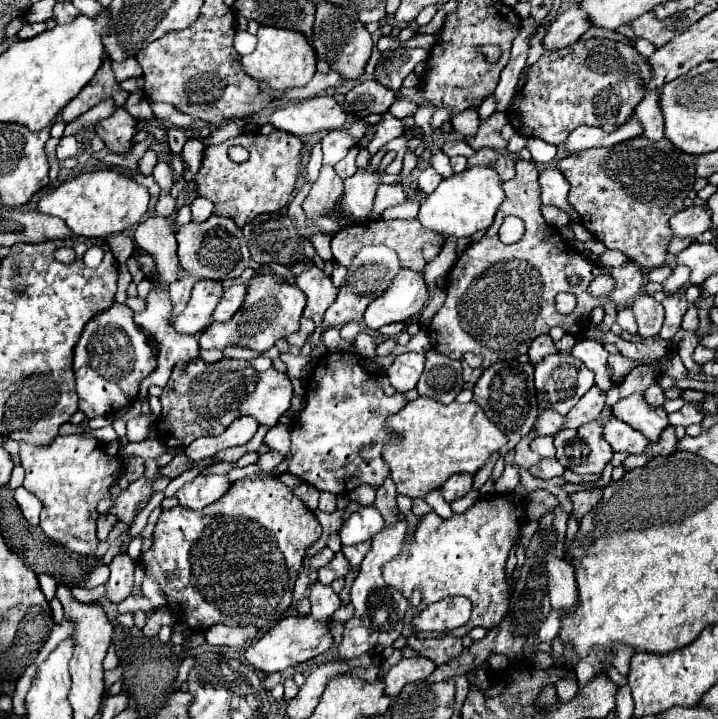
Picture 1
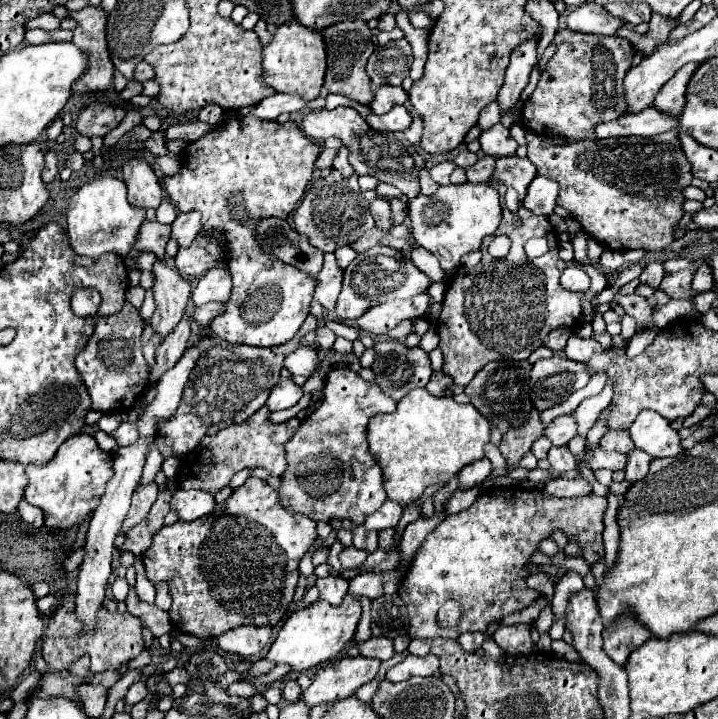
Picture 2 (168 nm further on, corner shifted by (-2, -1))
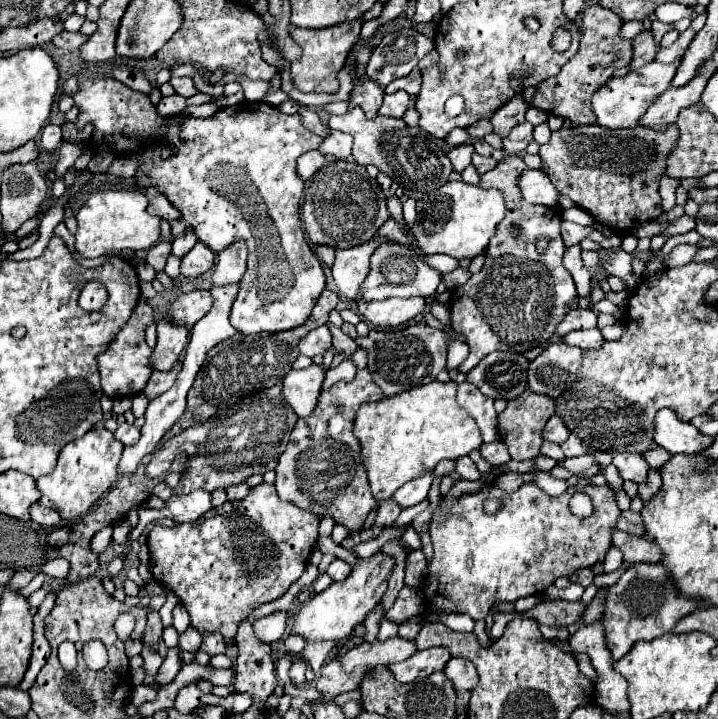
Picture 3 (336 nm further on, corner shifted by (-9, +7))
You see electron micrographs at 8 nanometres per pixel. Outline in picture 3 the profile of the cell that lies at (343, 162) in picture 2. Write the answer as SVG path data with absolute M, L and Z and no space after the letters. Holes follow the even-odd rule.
M331 131L323 139L323 143L319 145L319 151L323 155L333 155L337 159L349 159L349 155L351 155L351 143L353 143L353 137L349 137L347 133Z

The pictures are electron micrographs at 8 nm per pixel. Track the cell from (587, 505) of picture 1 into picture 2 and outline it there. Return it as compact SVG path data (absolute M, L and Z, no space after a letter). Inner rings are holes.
M518 485L500 489L496 493L484 493L480 495L470 509L464 509L456 515L448 515L422 543L418 549L406 577L402 579L398 587L398 595L406 603L410 629L410 639L434 639L434 637L446 637L446 639L458 639L458 635L467 631L486 631L492 621L500 621L502 617L508 617L516 611L522 611L534 601L534 595L530 595L530 589L526 589L526 573L522 571L522 565L530 561L530 555L538 549L538 543L546 539L552 531L560 529L568 537L576 537L580 547L584 549L584 559L592 565L596 563L598 555L604 553L602 547L602 515L606 511L606 497L596 495L582 495L582 497L554 497L540 489L522 489ZM456 599L464 607L464 617L456 629L440 629L436 625L436 613L444 605L444 601Z

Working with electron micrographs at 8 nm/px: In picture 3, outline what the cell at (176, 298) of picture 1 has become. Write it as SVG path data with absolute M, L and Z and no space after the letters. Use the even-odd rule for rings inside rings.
M177 361L177 365L169 373L153 373L151 379L149 379L149 383L143 389L143 395L149 401L153 401L155 397L159 397L161 393L165 393L173 385L173 381L175 381L175 377L177 377L179 371L181 371L181 361Z

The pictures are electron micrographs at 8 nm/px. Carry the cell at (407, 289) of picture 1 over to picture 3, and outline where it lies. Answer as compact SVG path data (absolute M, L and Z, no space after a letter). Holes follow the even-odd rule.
M423 297L385 299L385 301L359 301L359 315L375 327L393 327L415 319L427 309Z

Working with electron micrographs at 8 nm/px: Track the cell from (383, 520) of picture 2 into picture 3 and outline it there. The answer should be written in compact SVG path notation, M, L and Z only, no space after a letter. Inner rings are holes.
M425 471L421 477L415 477L413 481L407 481L401 489L397 489L397 493L391 499L395 499L401 505L401 509L421 503L429 493L433 477L435 477L433 471Z

